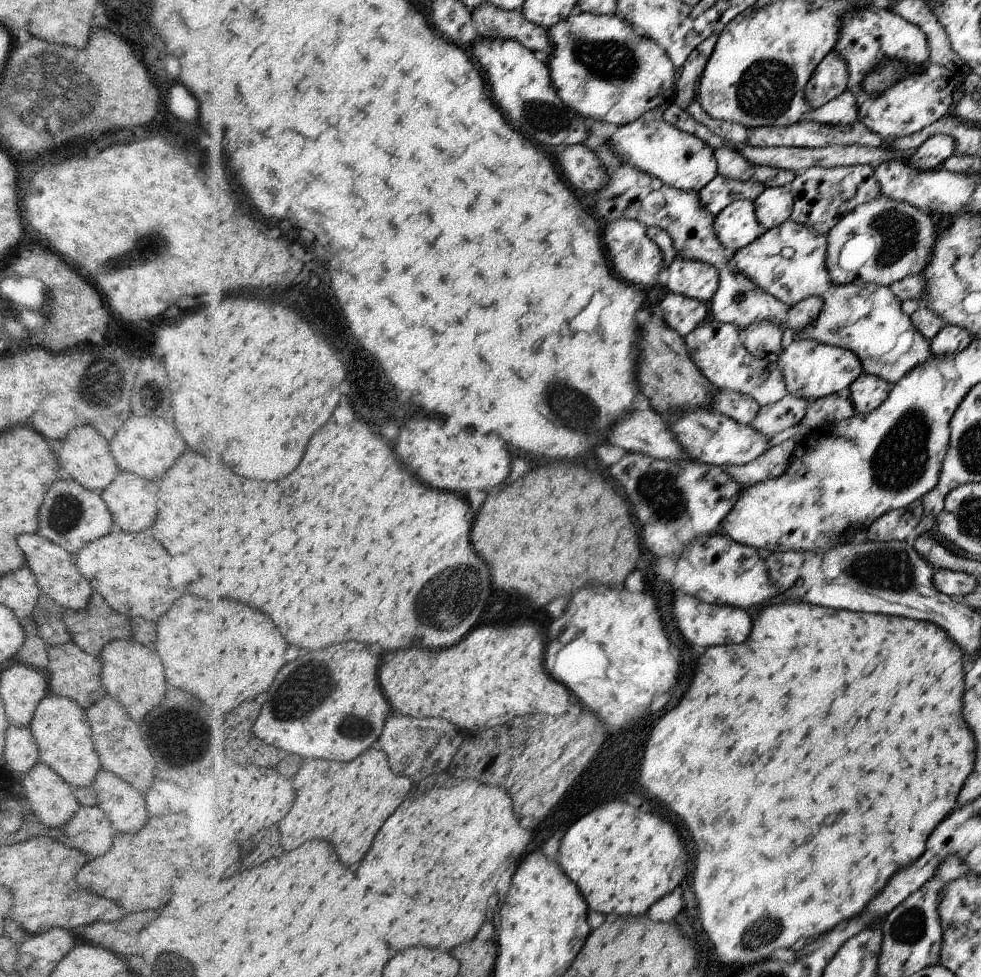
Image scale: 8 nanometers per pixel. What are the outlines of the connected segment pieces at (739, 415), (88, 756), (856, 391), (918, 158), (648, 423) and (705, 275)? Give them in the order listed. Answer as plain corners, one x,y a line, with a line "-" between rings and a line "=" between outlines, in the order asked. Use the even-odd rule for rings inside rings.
718,390
713,398
710,398
712,410
718,411
728,418
734,419
739,423
750,425
754,420
756,412
760,410
761,404
758,404
752,397
734,390
=
54,693
47,694
38,704
29,729
38,746
40,762
50,766
74,788
92,786
101,766
90,734
91,726
86,711
77,702
=
863,372
850,388
849,398
853,401
858,414
868,414
880,406
892,390
893,384
=
946,134
931,136
916,149
916,153
906,161
906,166
914,170
936,170
947,159
954,155
956,140
=
640,408
622,418
610,432
610,442
628,452
650,454
652,458
680,462
691,460
691,456
680,448
672,434
668,420
662,420
652,408
=
674,258
665,273
663,282
672,293
678,293
703,303
709,303
718,290
719,272
715,266

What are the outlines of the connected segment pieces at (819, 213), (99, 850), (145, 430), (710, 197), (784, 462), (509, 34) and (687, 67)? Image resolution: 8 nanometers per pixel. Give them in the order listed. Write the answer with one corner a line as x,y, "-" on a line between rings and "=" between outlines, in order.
860,164
832,168
812,166
804,172
796,173
796,178
788,185
796,197
789,220
826,235
843,216
852,212
859,204
874,200
882,194
874,170
873,166
=
80,805
74,818
71,818
63,828
66,836
66,842
63,844
89,854
94,860
110,850
117,833
98,806
=
131,415
110,441
110,452
120,472
133,472
140,478
160,482
166,470
170,470
176,464
176,460
186,452
186,442
172,424
172,420
166,420
166,416
=
717,174
702,190
699,190
698,194
701,197
702,206
716,216
733,201
746,199
754,203
764,192
765,186
761,182
727,181
=
792,439
783,441
782,444
768,448
762,456
754,458
742,466
726,466
725,469
733,475
736,482
746,488
760,481
769,481
770,478
781,477
790,468
790,456
786,456
786,446
792,444
=
485,1
471,11
471,17
479,36
512,38
543,59
552,52
547,29
526,20
519,10
502,10
=
714,33
708,40
698,44
682,65
682,72
680,72
677,84
678,98
675,98
674,103
683,111
697,97
697,83
702,76
702,72
704,72
712,51
715,49
718,37
719,33

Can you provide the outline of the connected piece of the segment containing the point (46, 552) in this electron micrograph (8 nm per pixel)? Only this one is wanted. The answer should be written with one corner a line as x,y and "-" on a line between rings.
36,533
21,534
17,538
17,543
24,553
25,566
34,572
42,594
52,598
65,609
79,611
88,606
94,592
90,583
86,582
86,579
80,574
72,553
62,550
54,542
42,538

